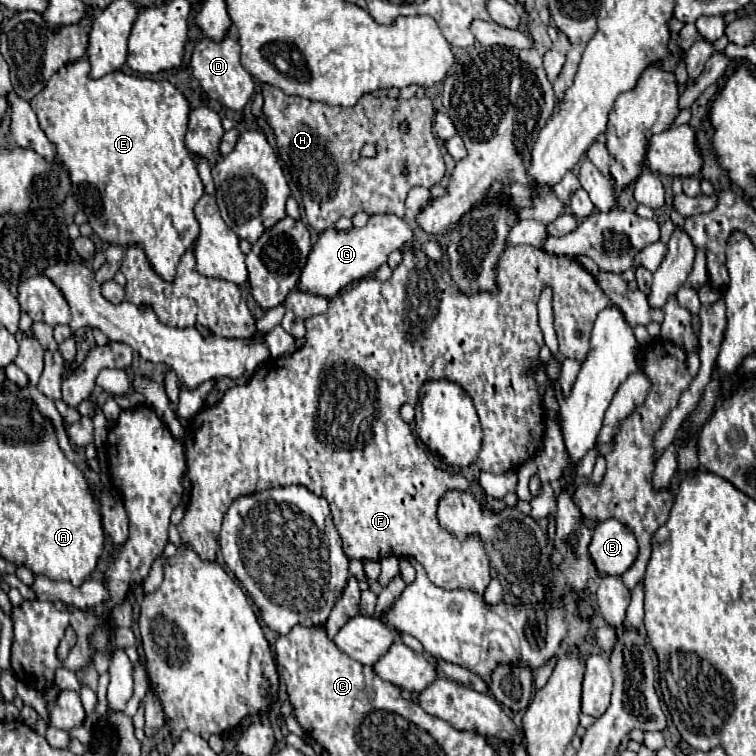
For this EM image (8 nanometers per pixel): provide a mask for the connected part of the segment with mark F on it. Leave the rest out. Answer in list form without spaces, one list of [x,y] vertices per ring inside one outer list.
[[[508,246],[500,258],[500,272],[498,272],[498,292],[496,294],[488,294],[488,292],[480,292],[474,296],[466,296],[460,294],[456,290],[456,286],[452,284],[448,270],[440,264],[430,260],[424,252],[420,250],[406,250],[404,252],[404,260],[402,264],[394,270],[392,278],[386,282],[380,282],[376,278],[364,278],[360,282],[356,282],[354,286],[350,286],[350,290],[342,290],[338,292],[332,300],[330,306],[324,314],[316,314],[312,318],[306,320],[306,344],[296,350],[290,356],[282,356],[282,358],[270,358],[266,364],[262,364],[256,374],[252,376],[252,380],[244,386],[236,386],[226,390],[226,394],[222,396],[222,400],[216,406],[206,406],[200,410],[198,416],[194,416],[188,422],[188,432],[184,434],[184,450],[186,450],[186,466],[188,466],[188,478],[192,482],[192,494],[190,494],[190,504],[184,512],[184,518],[178,526],[178,532],[182,536],[184,544],[190,544],[198,556],[206,562],[214,562],[216,560],[216,550],[218,550],[218,534],[220,534],[220,524],[222,518],[228,510],[228,506],[244,496],[244,494],[254,494],[254,492],[262,492],[266,488],[278,488],[278,486],[294,486],[294,484],[302,484],[308,490],[312,490],[318,496],[324,496],[332,508],[332,520],[334,526],[342,538],[342,546],[344,552],[350,560],[380,560],[392,554],[394,556],[414,556],[426,576],[430,578],[432,584],[444,588],[444,590],[452,590],[452,588],[470,588],[476,592],[484,592],[492,580],[490,576],[490,562],[488,562],[488,554],[484,550],[484,544],[480,542],[480,538],[476,538],[474,534],[470,538],[456,538],[454,534],[450,534],[448,530],[444,530],[436,518],[436,506],[440,502],[440,498],[448,492],[448,490],[468,490],[470,492],[470,484],[466,478],[460,478],[460,472],[452,472],[452,470],[436,470],[434,464],[430,462],[428,454],[416,444],[416,438],[410,432],[410,426],[404,426],[404,422],[400,420],[400,406],[406,402],[418,402],[418,394],[420,388],[430,382],[430,380],[450,380],[460,384],[470,398],[474,400],[474,406],[478,410],[480,422],[482,422],[482,432],[484,432],[484,442],[482,442],[482,450],[480,450],[480,458],[478,458],[478,466],[482,470],[488,470],[492,474],[504,474],[510,470],[516,470],[522,462],[530,460],[536,456],[536,452],[542,448],[542,440],[544,440],[544,432],[546,432],[546,424],[544,424],[544,402],[542,396],[538,392],[538,384],[534,380],[538,366],[538,352],[542,348],[542,330],[538,326],[538,298],[542,294],[542,290],[548,286],[552,290],[552,310],[554,310],[554,328],[556,328],[556,336],[558,336],[558,344],[560,344],[560,352],[564,358],[572,358],[582,362],[588,354],[588,344],[590,344],[590,330],[594,324],[594,318],[600,310],[604,310],[604,306],[612,306],[612,300],[608,304],[608,296],[604,294],[604,290],[600,288],[598,280],[576,260],[576,258],[568,258],[568,256],[556,256],[556,254],[548,254],[540,248],[534,246]]]

